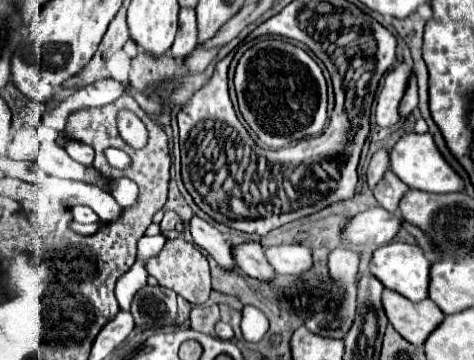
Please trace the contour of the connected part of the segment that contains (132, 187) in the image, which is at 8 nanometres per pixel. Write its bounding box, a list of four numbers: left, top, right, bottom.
[112,178,138,208]

